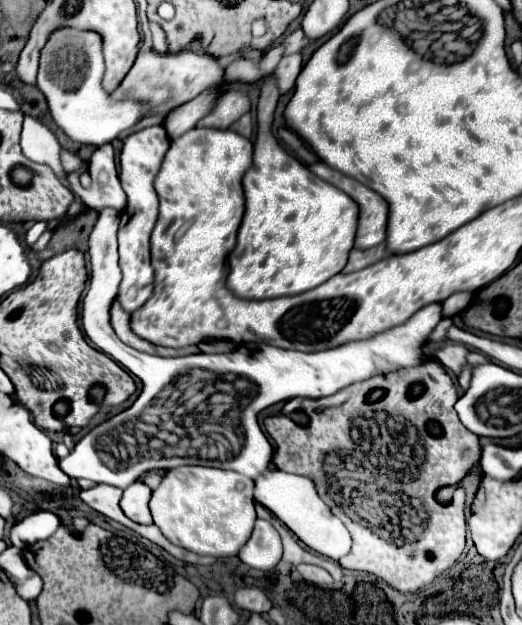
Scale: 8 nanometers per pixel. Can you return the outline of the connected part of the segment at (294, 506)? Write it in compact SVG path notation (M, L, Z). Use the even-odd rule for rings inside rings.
M104 208L98 214L98 222L90 234L90 286L82 302L82 324L86 336L96 344L98 350L108 354L112 360L120 362L126 370L130 370L134 376L142 380L142 394L138 400L124 410L122 414L116 414L90 430L76 446L74 450L60 460L60 468L70 478L86 478L96 484L110 484L118 488L126 488L132 482L136 482L144 472L150 470L170 470L184 464L196 464L196 466L212 466L222 470L234 470L254 480L254 498L266 506L270 512L274 512L308 548L314 552L328 556L332 560L340 560L346 556L352 548L352 538L346 526L340 518L336 518L330 508L324 504L324 500L318 496L314 482L306 476L298 476L279 469L270 471L270 458L272 458L272 446L264 432L258 428L258 412L264 410L270 404L290 400L296 396L302 398L324 398L330 394L336 394L338 390L378 376L388 374L400 368L418 366L424 362L422 346L426 338L430 336L432 328L442 320L442 304L428 304L426 308L418 310L406 324L392 328L390 332L382 332L370 340L344 344L326 352L306 354L298 350L282 350L270 344L242 344L236 352L230 354L192 354L182 358L162 358L162 356L150 356L144 352L138 352L130 346L126 346L114 332L110 324L110 308L112 302L118 296L118 286L122 280L122 272L118 266L118 244L116 244L116 232L120 224L120 212L112 208Z

